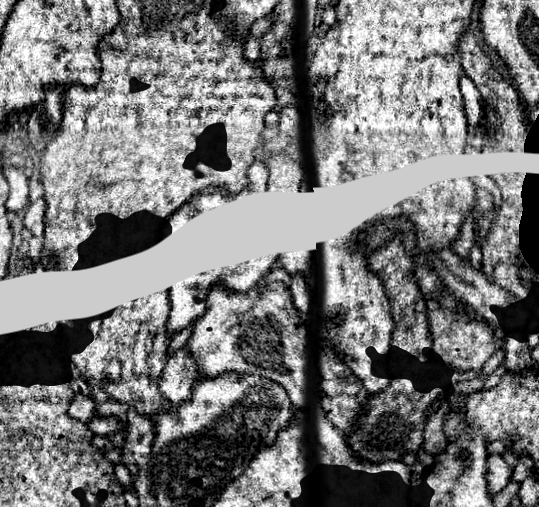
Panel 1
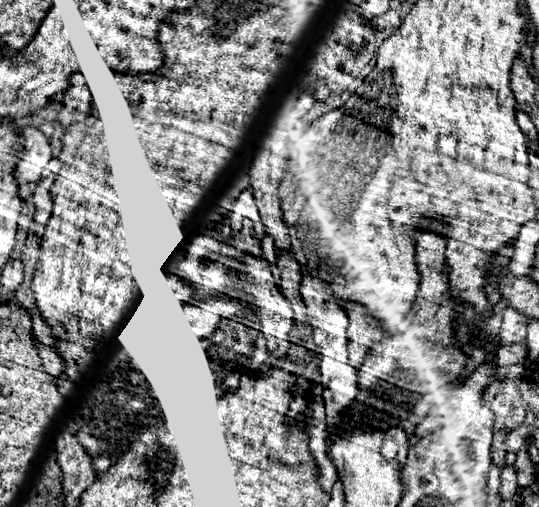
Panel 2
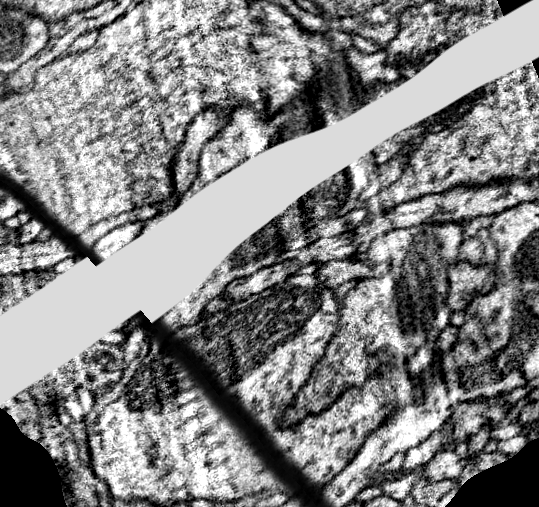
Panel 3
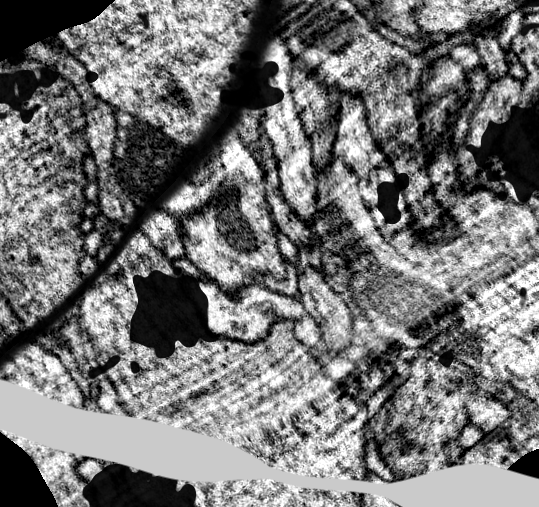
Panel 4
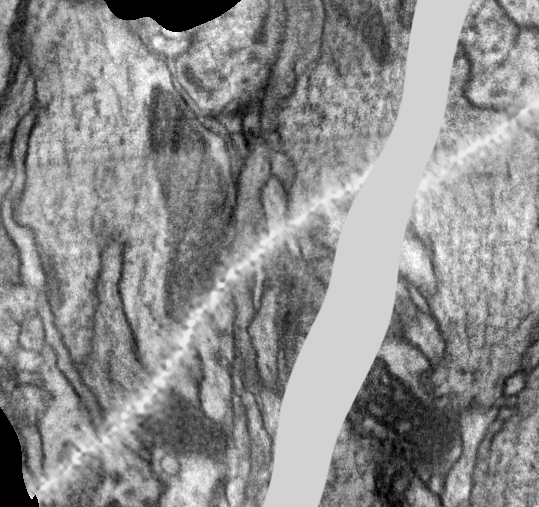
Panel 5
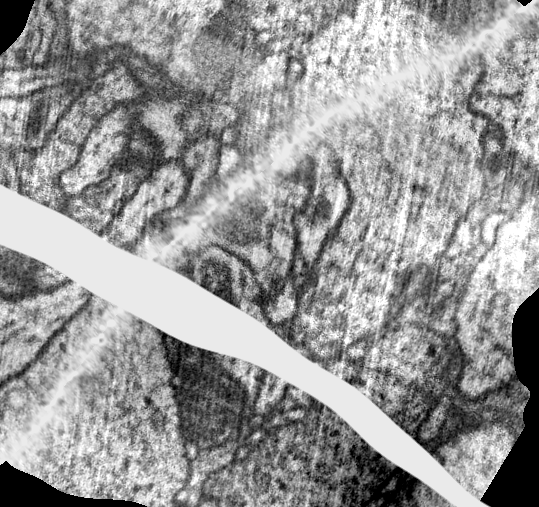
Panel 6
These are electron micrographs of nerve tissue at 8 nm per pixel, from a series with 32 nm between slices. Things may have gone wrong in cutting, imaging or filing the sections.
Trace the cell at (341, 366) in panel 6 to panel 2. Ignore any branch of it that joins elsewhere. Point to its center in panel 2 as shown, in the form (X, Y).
(53, 363)

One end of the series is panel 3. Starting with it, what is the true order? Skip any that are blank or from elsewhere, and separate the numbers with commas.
3, 5, 2, 4, 1, 6

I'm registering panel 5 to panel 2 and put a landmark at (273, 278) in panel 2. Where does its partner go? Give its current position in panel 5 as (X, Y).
(260, 296)

